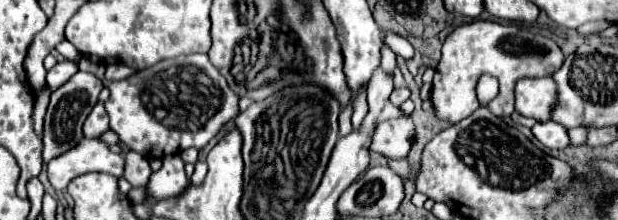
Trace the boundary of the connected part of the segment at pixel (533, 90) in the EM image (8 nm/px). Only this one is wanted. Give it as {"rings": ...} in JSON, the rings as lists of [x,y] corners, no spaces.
{"rings":[[[522,78],[516,82],[516,110],[522,116],[536,118],[538,122],[550,120],[550,110],[556,100],[556,84],[552,78]]]}

